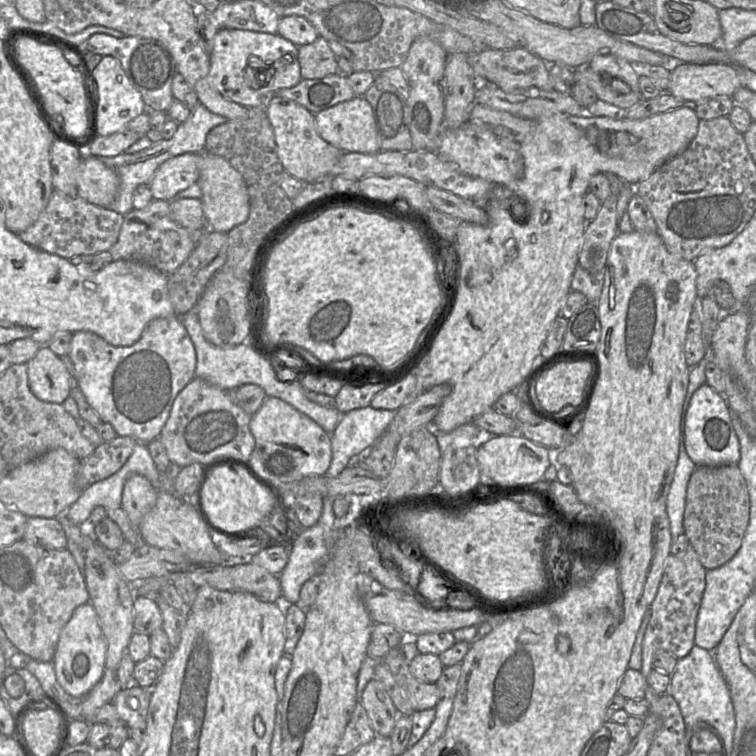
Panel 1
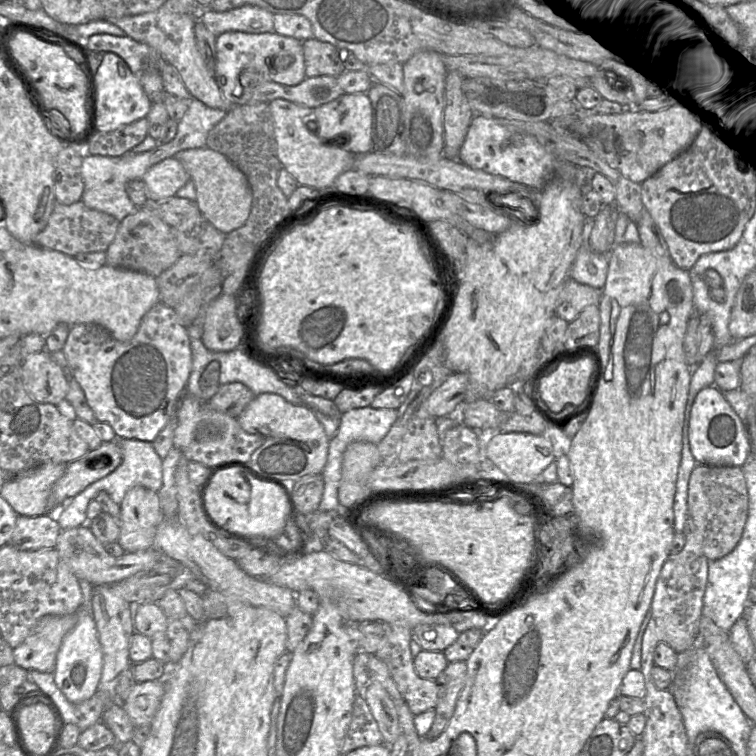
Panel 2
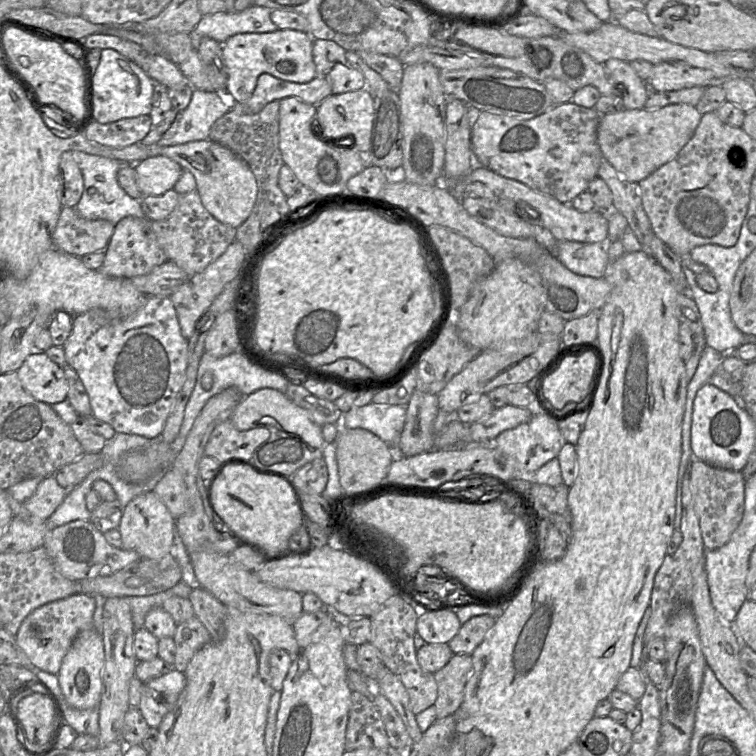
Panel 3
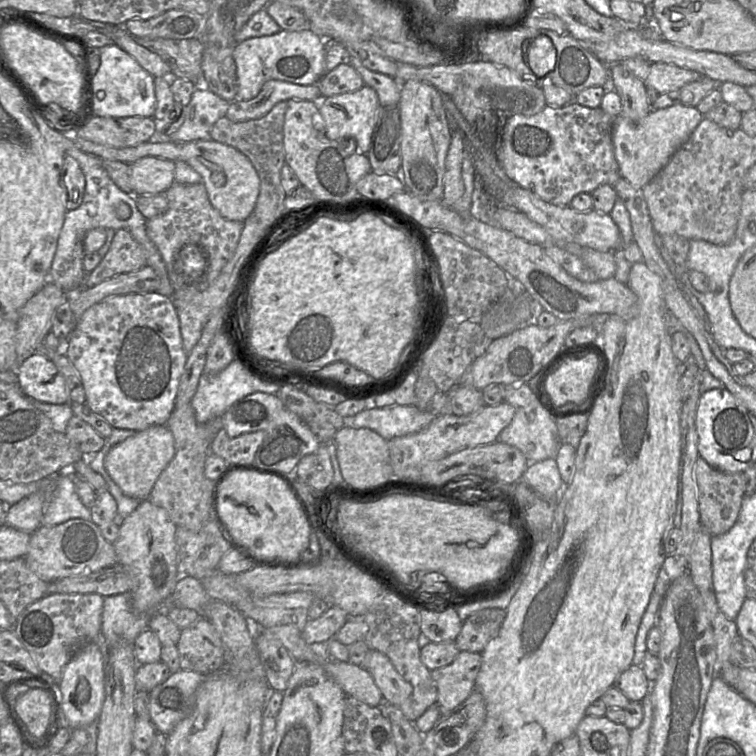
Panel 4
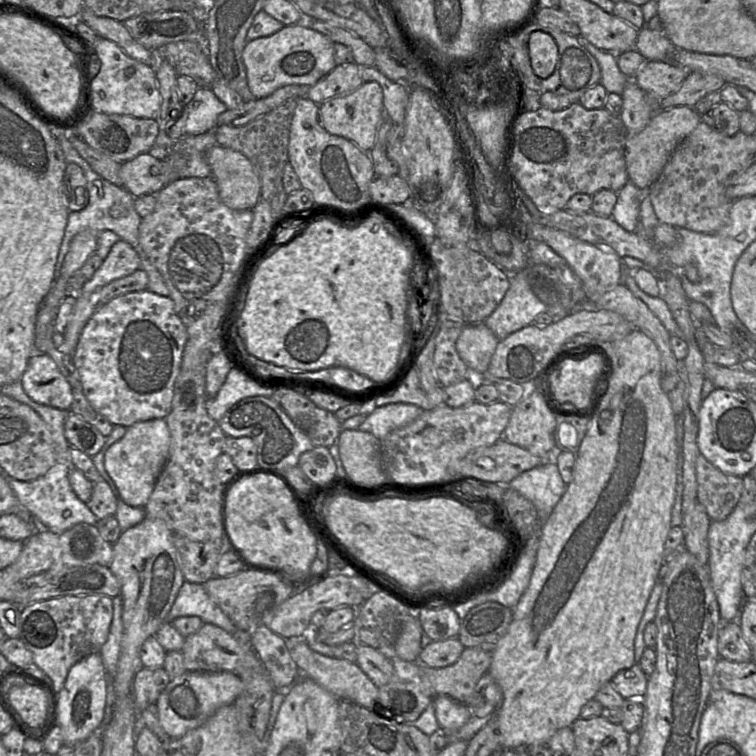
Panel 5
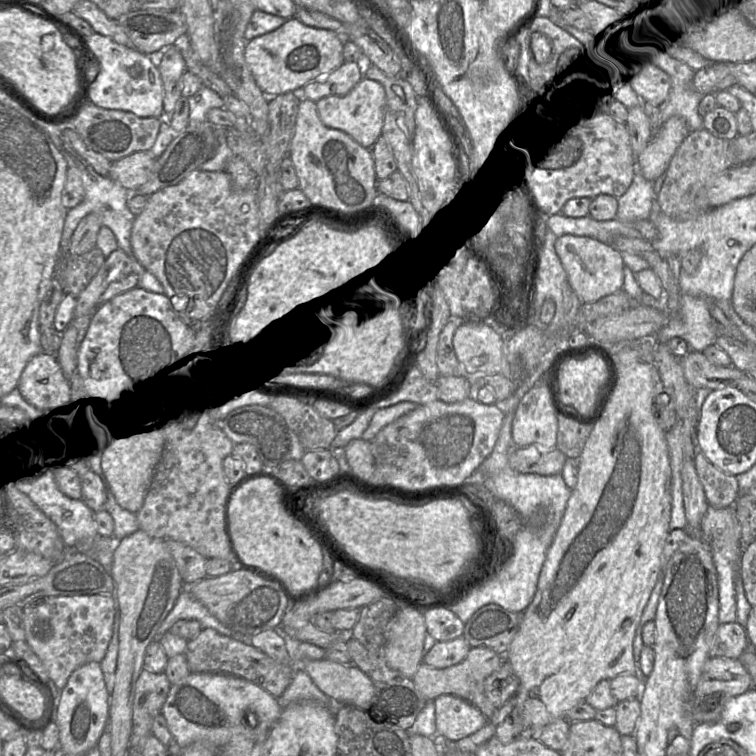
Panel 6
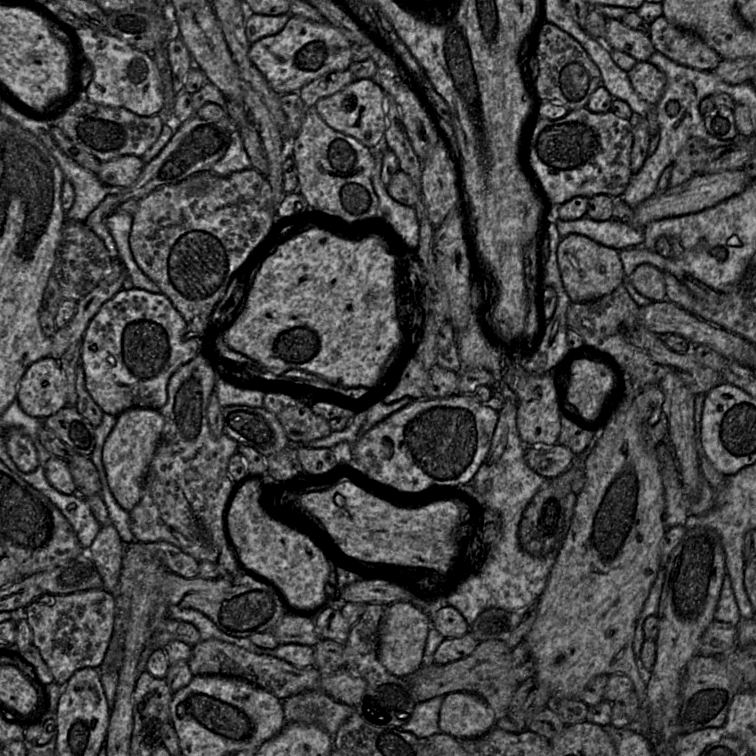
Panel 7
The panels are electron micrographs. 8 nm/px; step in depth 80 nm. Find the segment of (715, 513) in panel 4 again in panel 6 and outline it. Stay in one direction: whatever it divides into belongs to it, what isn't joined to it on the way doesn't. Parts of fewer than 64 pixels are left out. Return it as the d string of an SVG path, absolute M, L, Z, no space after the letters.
M701 453L695 455L695 467L709 506L725 508L736 501L739 497L736 476L724 473Z

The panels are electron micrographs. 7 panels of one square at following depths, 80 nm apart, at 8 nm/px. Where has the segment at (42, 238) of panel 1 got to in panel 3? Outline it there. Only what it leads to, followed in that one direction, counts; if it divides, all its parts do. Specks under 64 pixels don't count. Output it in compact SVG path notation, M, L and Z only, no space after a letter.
M62 207L53 232L53 246L68 254L82 257L106 247L115 225L108 220L83 218L75 207Z

